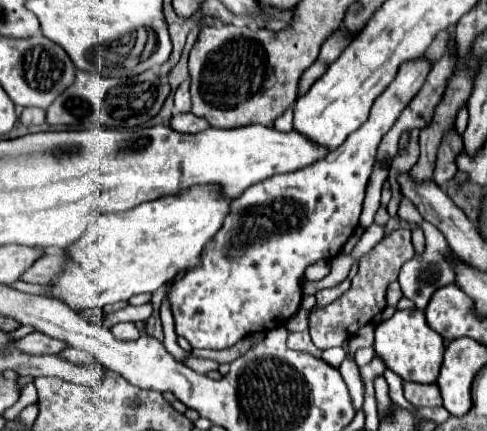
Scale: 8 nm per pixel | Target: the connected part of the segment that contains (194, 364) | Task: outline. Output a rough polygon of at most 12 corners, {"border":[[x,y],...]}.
{"border":[[195,355],[183,359],[183,365],[197,373],[209,373],[219,367],[211,359]]}

